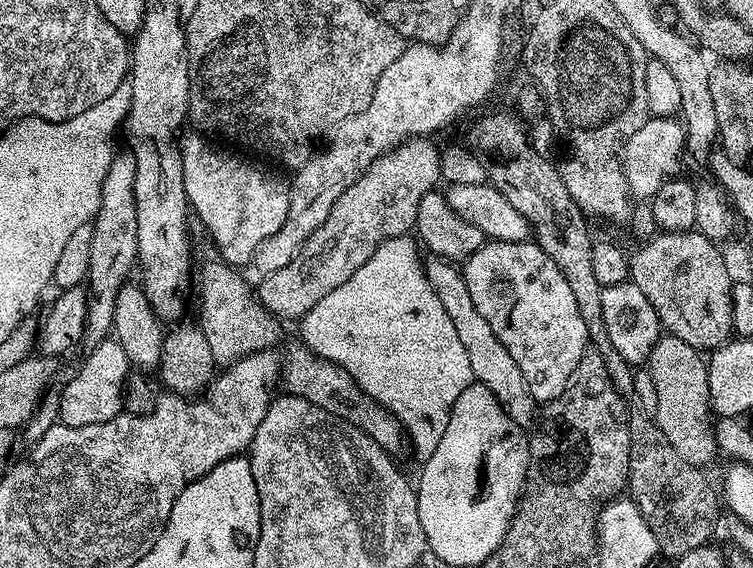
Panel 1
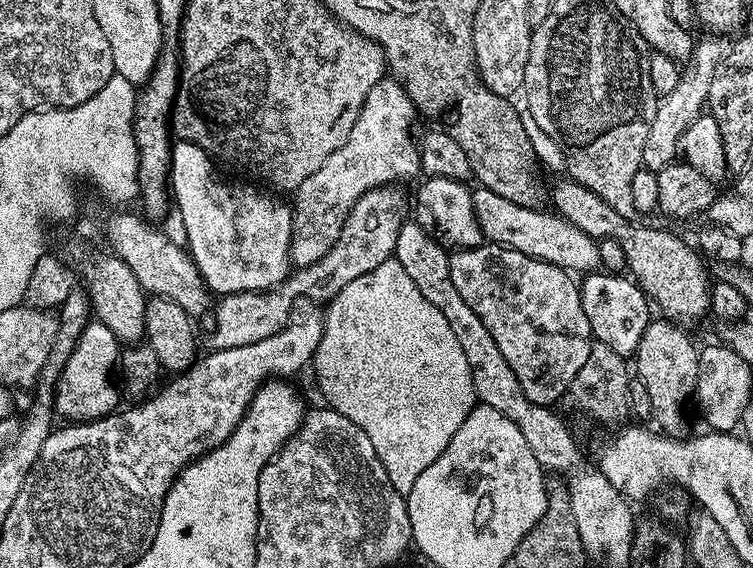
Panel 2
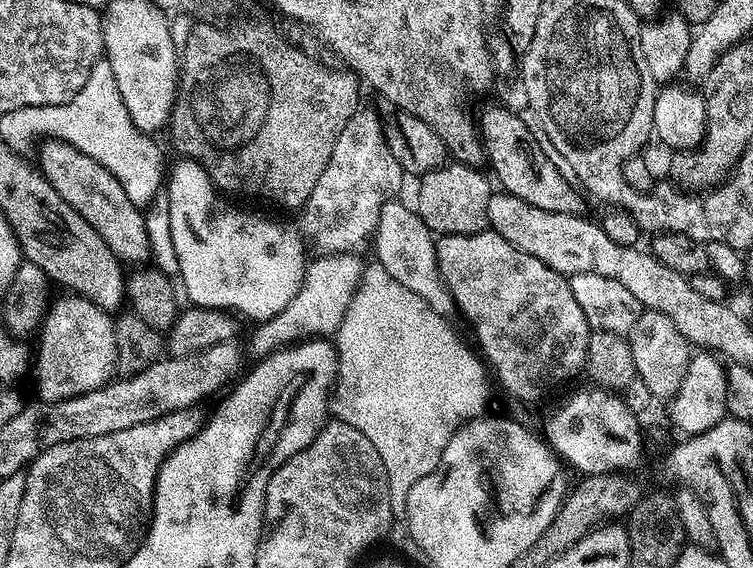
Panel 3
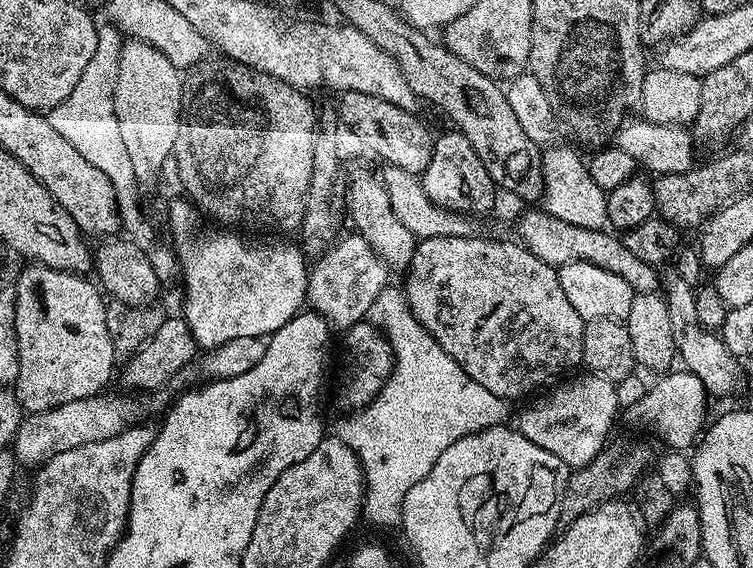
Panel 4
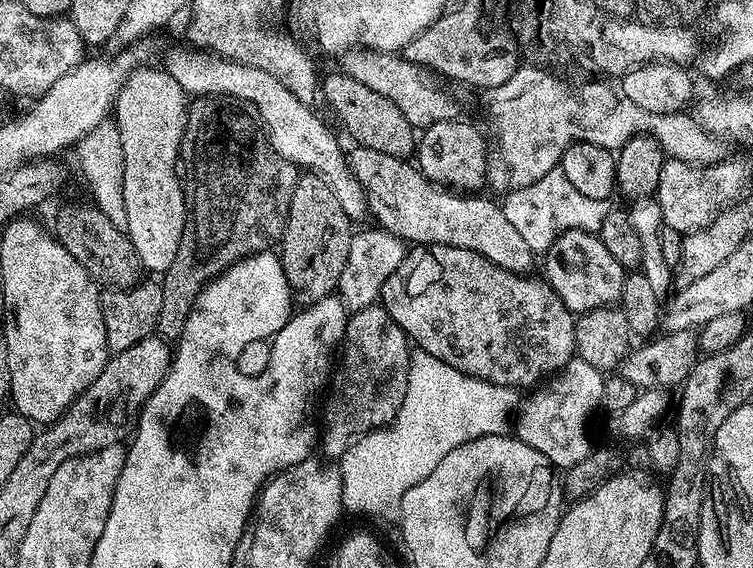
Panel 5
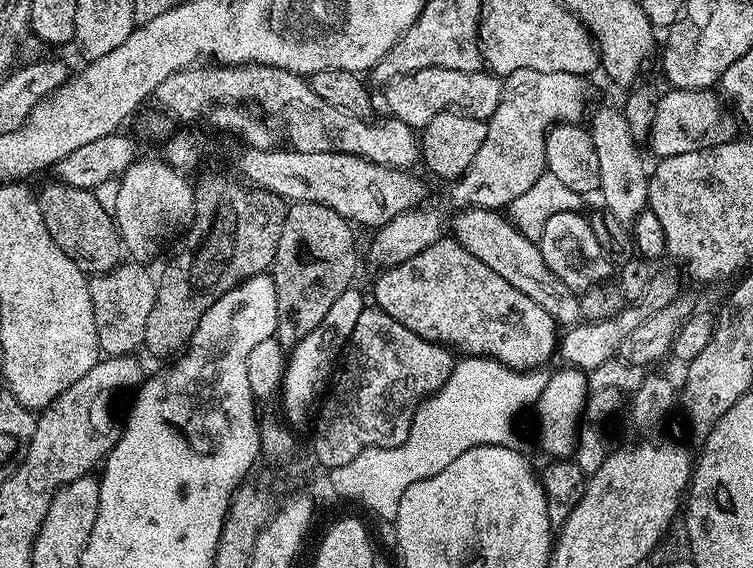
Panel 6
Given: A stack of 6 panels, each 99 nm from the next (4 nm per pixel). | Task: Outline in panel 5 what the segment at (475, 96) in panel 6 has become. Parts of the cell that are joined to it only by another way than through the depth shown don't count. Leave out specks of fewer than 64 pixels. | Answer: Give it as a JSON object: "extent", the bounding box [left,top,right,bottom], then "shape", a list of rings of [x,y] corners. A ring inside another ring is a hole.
{"extent":[342,48,461,130],"shape":[[[354,48],[351,52],[343,53],[343,60],[342,71],[347,76],[358,78],[358,82],[362,82],[370,90],[374,90],[374,94],[382,94],[382,98],[390,98],[390,102],[394,102],[398,106],[398,110],[402,110],[402,114],[406,114],[406,122],[410,122],[413,129],[423,130],[434,126],[434,122],[455,120],[461,115],[459,102],[439,84],[441,81],[429,69],[422,68],[419,64],[411,64],[404,59],[403,55],[395,52],[375,52],[369,48]]]}

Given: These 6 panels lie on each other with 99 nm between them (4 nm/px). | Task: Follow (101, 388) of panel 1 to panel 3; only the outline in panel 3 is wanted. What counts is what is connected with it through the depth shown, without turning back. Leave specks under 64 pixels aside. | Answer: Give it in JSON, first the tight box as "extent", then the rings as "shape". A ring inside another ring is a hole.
{"extent":[34,294,118,404],"shape":[[[64,294],[61,300],[53,299],[38,329],[40,341],[37,342],[36,348],[34,344],[34,376],[36,372],[36,392],[40,395],[37,397],[45,404],[62,402],[66,398],[74,398],[103,388],[109,383],[118,372],[115,329],[113,317],[85,296]]]}

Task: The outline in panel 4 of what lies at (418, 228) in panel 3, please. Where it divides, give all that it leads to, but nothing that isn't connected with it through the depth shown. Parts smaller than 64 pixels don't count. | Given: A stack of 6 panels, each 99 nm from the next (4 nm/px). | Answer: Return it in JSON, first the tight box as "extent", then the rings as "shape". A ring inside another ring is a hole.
{"extent":[346,168,418,271],"shape":[[[364,168],[354,169],[350,174],[346,188],[346,204],[348,214],[355,226],[353,229],[360,236],[366,238],[371,249],[378,254],[380,260],[393,271],[407,271],[411,267],[418,238],[412,231],[407,230],[406,226],[403,226],[394,214],[383,181]]]}

